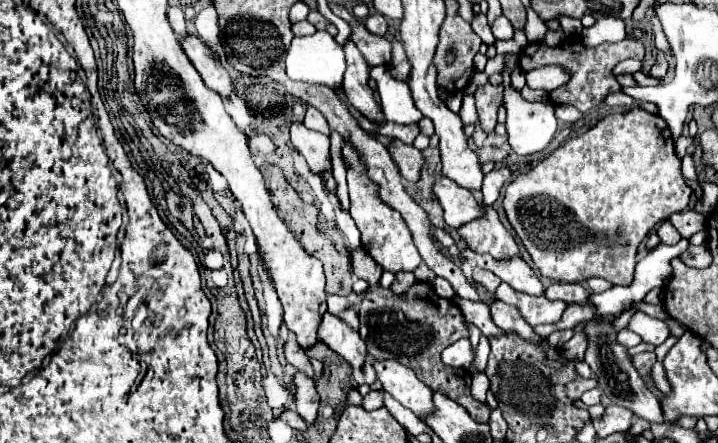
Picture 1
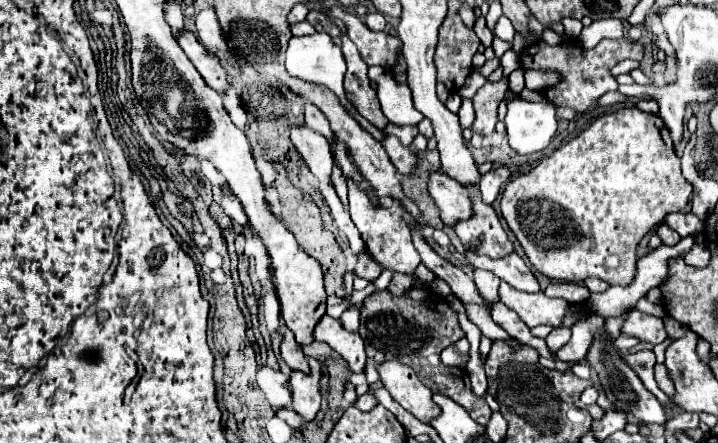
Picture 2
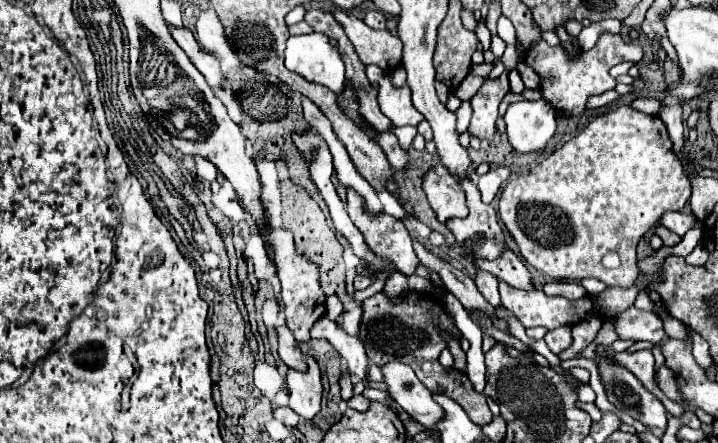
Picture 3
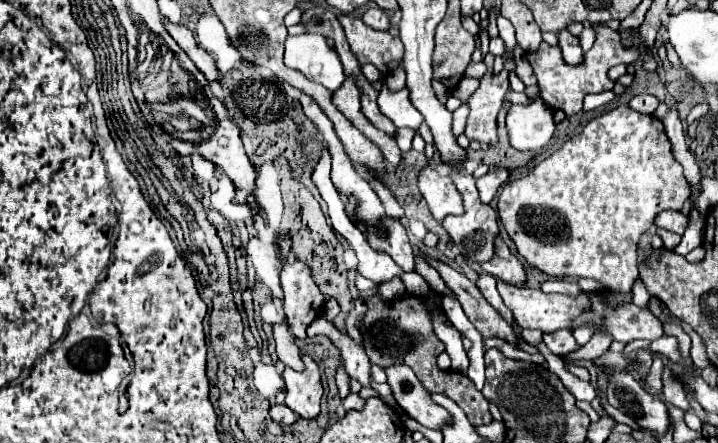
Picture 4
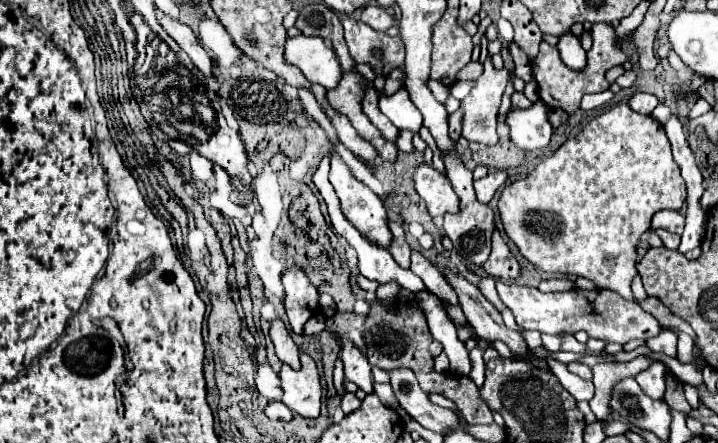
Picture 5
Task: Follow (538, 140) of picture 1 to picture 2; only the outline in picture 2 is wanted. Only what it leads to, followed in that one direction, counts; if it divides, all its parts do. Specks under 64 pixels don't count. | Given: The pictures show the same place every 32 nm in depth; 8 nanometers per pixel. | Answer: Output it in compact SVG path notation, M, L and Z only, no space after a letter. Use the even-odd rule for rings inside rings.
M508 50L501 57L501 65L503 67L503 76L508 79L511 72L520 67L520 56L513 50ZM512 90L506 92L506 102L506 132L510 146L518 154L544 150L556 132L556 108L552 102L528 102Z

